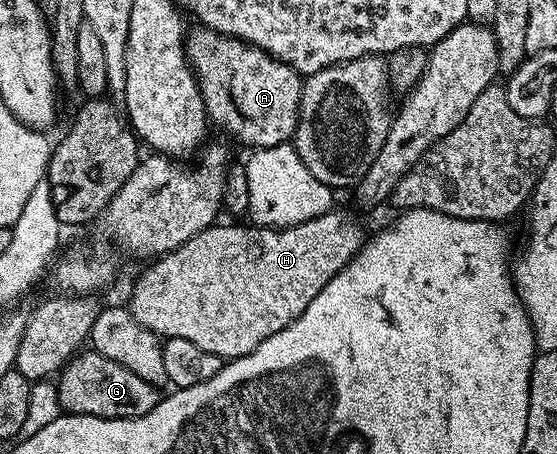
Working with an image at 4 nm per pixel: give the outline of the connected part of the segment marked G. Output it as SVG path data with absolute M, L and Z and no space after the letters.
M93 349L75 354L62 367L56 384L61 410L74 417L91 415L105 419L131 419L156 409L160 398L159 388L136 377L132 369L124 369L124 365L116 365L116 361L104 357Z

